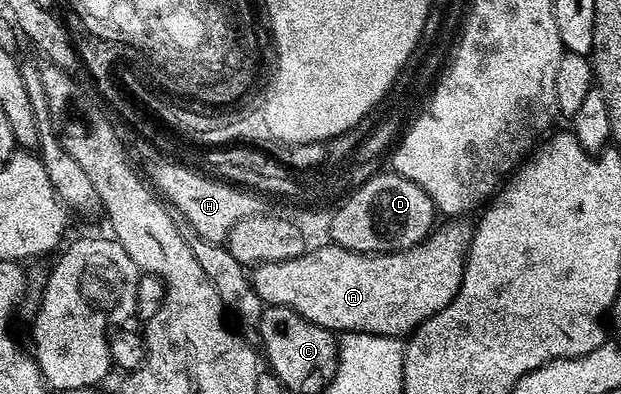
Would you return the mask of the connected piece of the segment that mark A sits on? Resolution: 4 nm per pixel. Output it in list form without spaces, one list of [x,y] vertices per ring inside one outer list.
[[[465,219],[438,224],[425,240],[396,252],[356,253],[334,243],[295,259],[263,263],[251,273],[253,290],[266,306],[282,305],[337,335],[369,333],[374,339],[401,337],[443,311],[461,286],[474,226]]]

